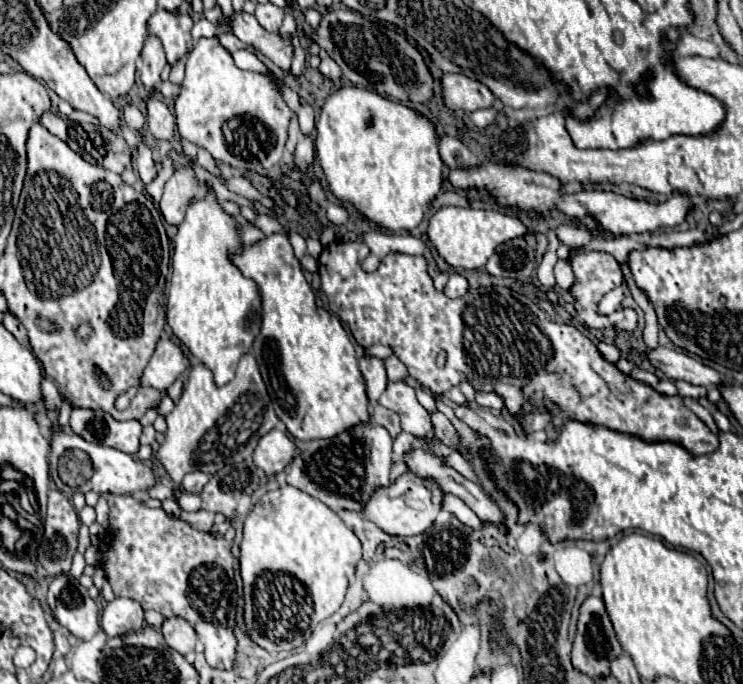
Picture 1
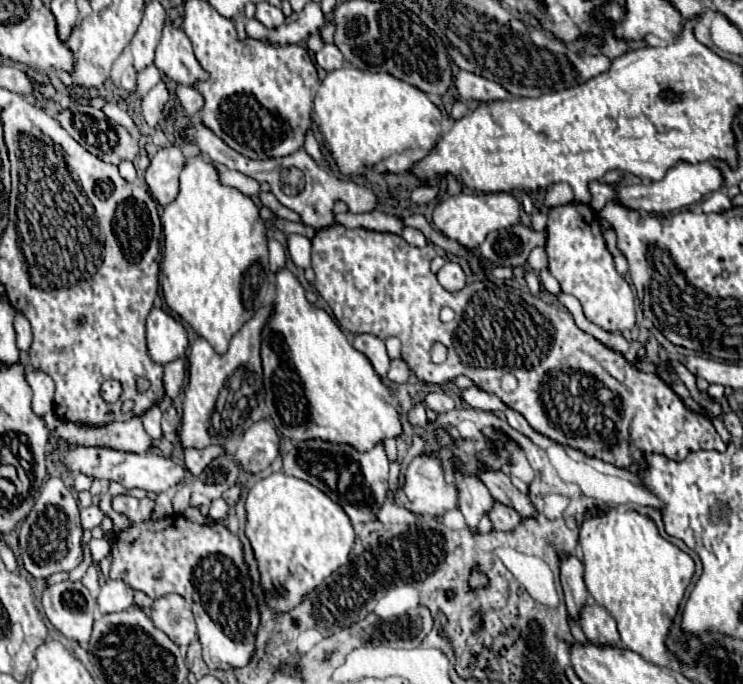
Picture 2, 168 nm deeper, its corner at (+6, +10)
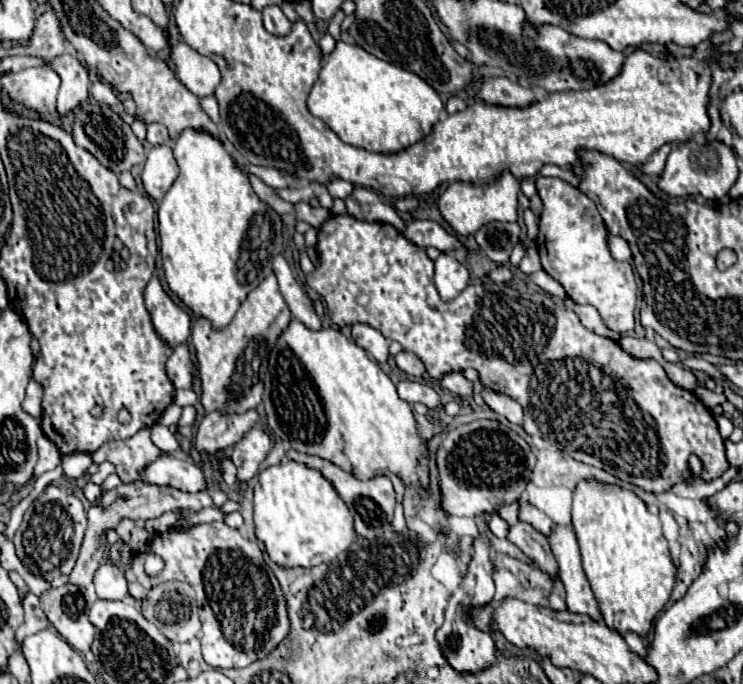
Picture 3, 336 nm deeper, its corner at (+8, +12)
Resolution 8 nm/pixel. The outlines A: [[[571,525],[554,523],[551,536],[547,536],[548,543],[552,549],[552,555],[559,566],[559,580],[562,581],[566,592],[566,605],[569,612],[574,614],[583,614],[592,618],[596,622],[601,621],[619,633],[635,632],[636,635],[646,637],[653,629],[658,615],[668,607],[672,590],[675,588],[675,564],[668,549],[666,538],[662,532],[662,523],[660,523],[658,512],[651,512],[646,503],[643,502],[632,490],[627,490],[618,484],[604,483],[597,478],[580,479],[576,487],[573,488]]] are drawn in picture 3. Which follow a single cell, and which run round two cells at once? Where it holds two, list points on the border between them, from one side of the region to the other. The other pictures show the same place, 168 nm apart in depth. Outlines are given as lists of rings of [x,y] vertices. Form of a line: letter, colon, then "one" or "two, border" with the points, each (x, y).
A: two, border (572, 526), (583, 574), (597, 602), (597, 608), (601, 614), (602, 621)

